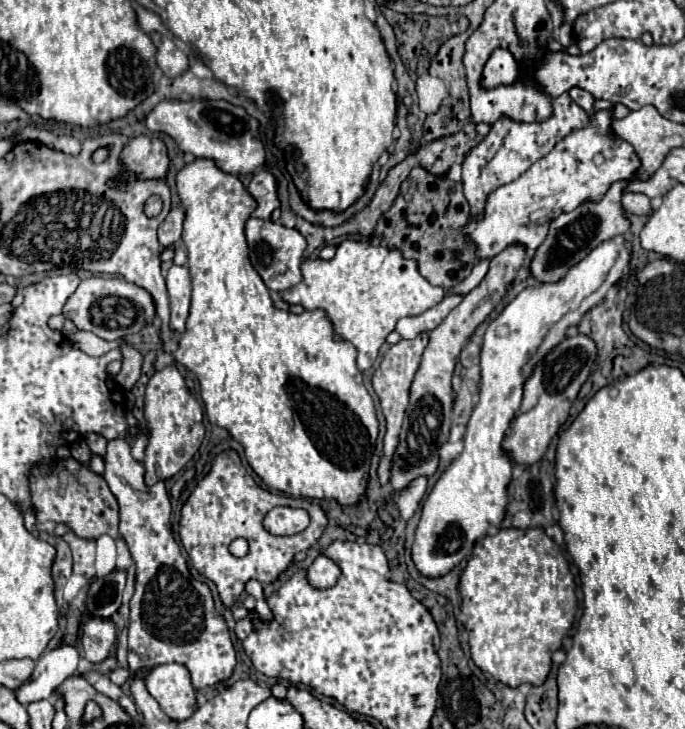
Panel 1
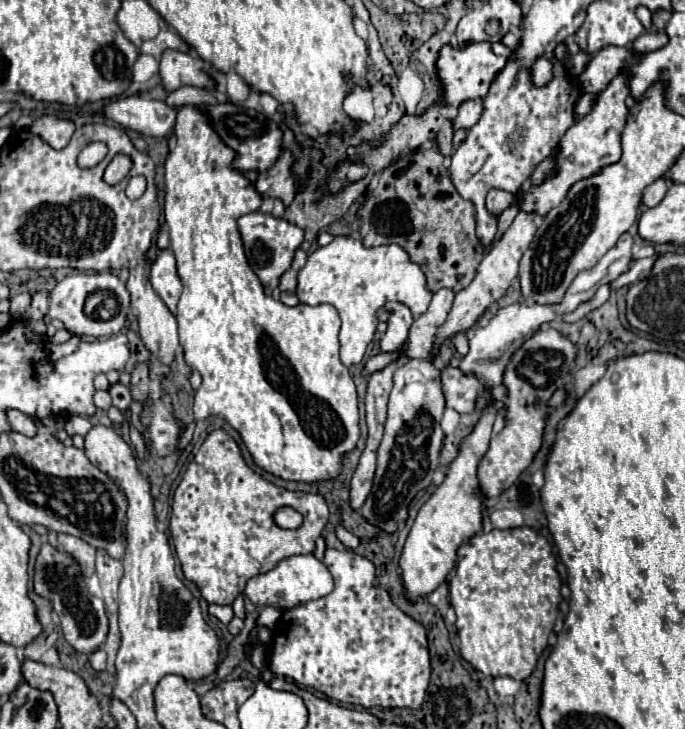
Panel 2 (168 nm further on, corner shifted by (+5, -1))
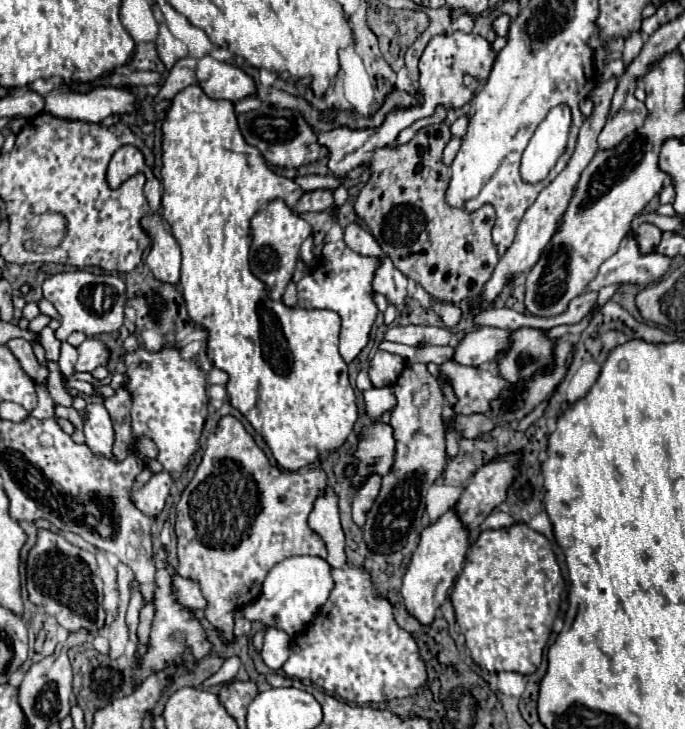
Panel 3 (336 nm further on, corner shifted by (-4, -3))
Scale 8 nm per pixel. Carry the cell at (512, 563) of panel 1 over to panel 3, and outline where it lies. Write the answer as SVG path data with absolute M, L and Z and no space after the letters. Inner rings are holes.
M523 522L513 524L511 528L483 530L479 538L471 544L465 568L457 576L451 592L451 604L455 608L457 624L465 636L465 644L471 650L471 658L475 660L475 664L487 668L491 674L505 670L533 674L541 662L553 620L557 618L563 588L565 582L553 546L543 534L531 530Z

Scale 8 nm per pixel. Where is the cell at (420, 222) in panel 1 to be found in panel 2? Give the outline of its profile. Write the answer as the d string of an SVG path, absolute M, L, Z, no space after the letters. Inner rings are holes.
M438 148L412 152L408 156L402 156L386 170L382 170L378 188L362 204L360 216L362 216L360 232L364 236L362 240L364 246L370 246L370 248L382 246L382 244L402 246L410 254L410 260L416 262L426 274L426 282L432 292L438 292L440 288L450 288L454 292L460 292L472 282L476 268L484 258L484 246L480 244L474 232L474 204L464 200L456 192L448 170L442 166L442 154L438 152Z

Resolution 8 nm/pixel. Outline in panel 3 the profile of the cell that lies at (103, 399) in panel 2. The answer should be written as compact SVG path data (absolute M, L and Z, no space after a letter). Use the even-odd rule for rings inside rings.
M67 380L65 384L66 390L75 388L78 390L79 393L91 395L91 396L98 396L97 393L94 391L93 386L86 382L81 380Z

